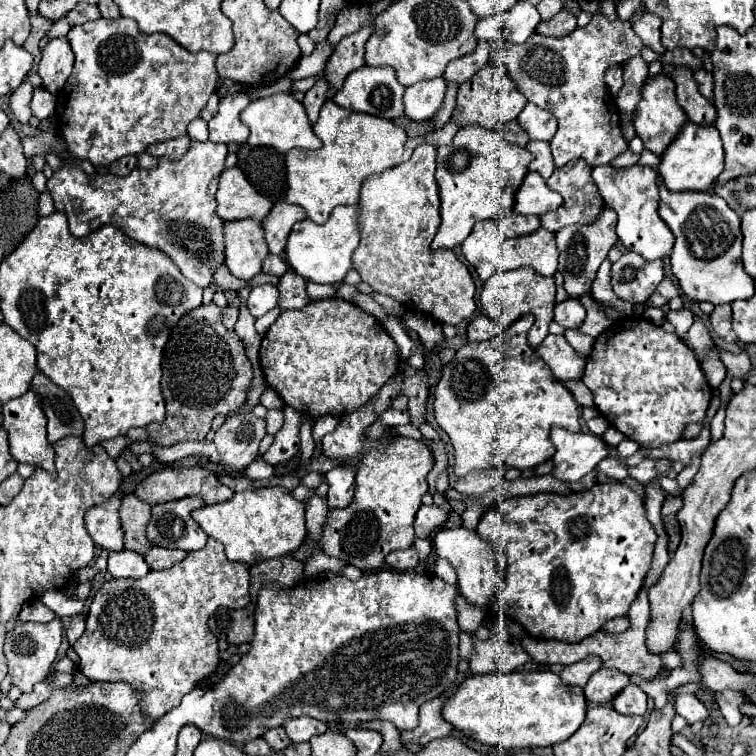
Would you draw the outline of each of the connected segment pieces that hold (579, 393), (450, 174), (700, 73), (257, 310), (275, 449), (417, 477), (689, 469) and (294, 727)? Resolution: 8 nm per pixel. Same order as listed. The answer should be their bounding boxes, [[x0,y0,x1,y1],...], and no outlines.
[[565,382,595,408],[431,126,533,250],[695,70,713,104],[247,284,279,318],[263,406,301,464],[321,374,433,570],[675,458,699,492],[283,716,327,742]]

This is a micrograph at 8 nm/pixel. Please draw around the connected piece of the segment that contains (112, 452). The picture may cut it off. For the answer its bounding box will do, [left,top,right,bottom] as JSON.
[103,436,131,458]

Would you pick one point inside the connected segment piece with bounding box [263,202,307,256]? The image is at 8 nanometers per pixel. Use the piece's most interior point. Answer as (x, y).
(283, 217)

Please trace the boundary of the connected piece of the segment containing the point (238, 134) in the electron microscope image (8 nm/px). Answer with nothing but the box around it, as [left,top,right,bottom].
[209,92,251,144]

